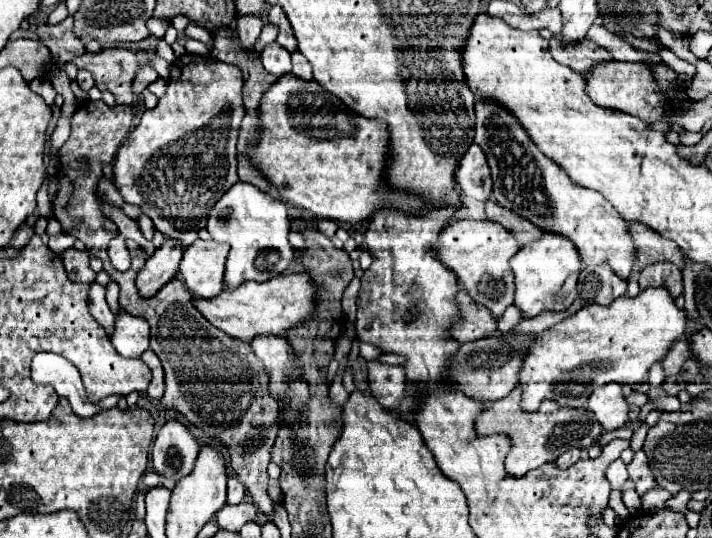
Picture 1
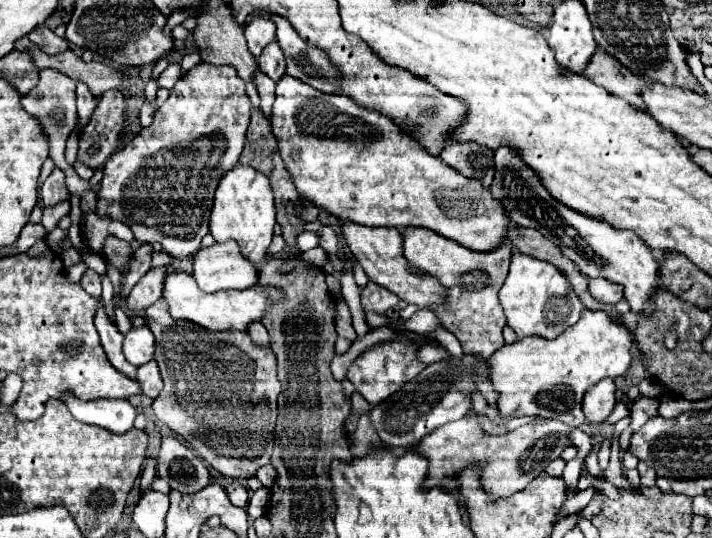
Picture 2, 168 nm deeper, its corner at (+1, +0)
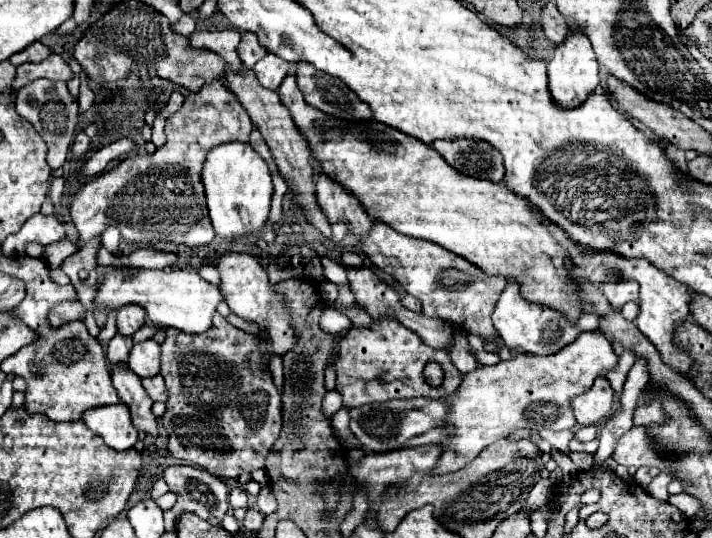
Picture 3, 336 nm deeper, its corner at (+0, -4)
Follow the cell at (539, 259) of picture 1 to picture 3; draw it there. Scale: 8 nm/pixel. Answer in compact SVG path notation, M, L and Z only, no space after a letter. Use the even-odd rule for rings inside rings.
M512 281L506 285L506 289L500 295L500 301L492 313L492 323L494 323L494 329L496 329L498 337L502 339L502 343L508 349L518 349L518 351L530 353L530 355L554 355L562 347L570 345L578 337L578 333L600 329L598 321L600 321L600 315L584 313L576 325L570 325L558 311L536 305L536 303L528 303L526 299L522 299L520 289L514 287Z

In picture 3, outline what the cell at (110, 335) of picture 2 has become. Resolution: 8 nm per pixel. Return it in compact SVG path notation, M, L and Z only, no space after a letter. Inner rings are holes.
M112 367L112 383L118 391L120 403L130 409L132 425L146 435L158 435L158 423L152 413L152 399L142 389L140 377L134 377L130 367Z

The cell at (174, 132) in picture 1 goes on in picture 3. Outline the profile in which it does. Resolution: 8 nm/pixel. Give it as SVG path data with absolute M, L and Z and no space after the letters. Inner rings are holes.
M214 81L206 85L206 89L198 93L198 97L190 93L184 99L182 109L166 119L168 141L162 149L156 149L154 153L144 153L144 155L130 155L114 171L88 181L80 191L76 191L70 203L70 217L80 233L80 239L88 241L94 235L102 233L106 227L114 225L120 229L122 237L130 243L144 243L144 241L154 241L154 239L168 239L172 243L182 243L188 247L210 243L216 233L208 221L206 195L204 195L202 179L200 179L202 161L206 159L206 153L214 145L222 145L226 141L248 141L250 131L252 131L252 121L246 109L242 109L240 101L234 97L230 89L222 85L222 81Z

